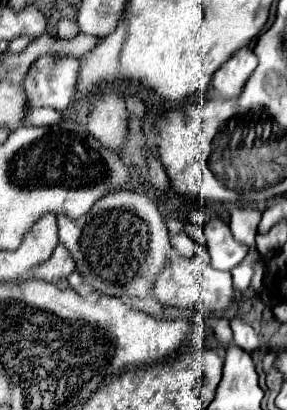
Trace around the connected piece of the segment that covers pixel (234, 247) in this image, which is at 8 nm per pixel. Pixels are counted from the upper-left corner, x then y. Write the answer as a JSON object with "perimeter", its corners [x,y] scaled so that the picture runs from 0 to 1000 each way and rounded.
{"perimeter":[[[728,529],[707,544],[707,568],[721,583],[721,612],[735,627],[735,651],[763,661],[805,661],[819,646],[861,627],[861,598],[812,583],[798,549],[763,529]]]}

